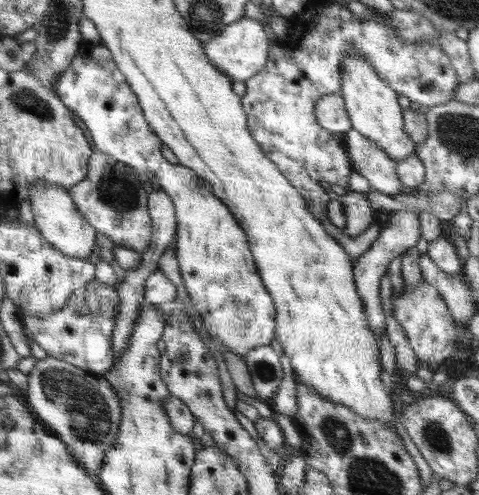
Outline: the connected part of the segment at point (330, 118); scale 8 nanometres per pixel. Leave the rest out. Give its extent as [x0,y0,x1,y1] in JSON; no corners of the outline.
[315,93,352,132]

